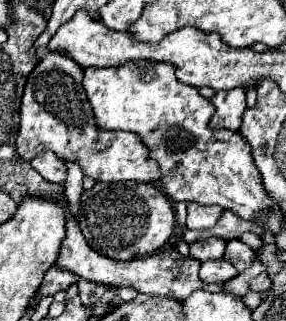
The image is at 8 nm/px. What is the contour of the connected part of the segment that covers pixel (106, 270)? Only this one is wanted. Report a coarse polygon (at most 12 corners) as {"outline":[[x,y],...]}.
{"outline":[[75,217],[57,269],[145,295],[187,299],[197,289],[199,261],[163,247],[115,261],[95,253]]}

